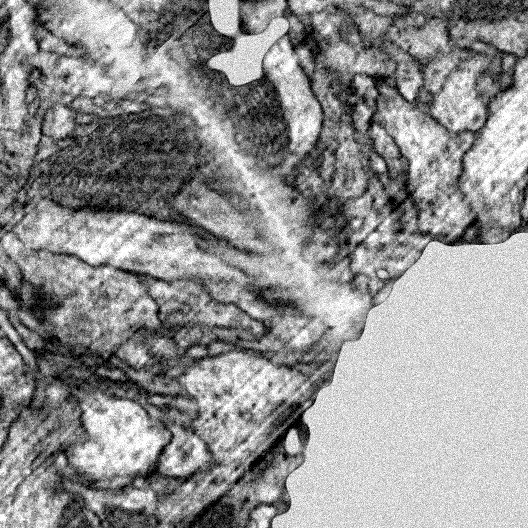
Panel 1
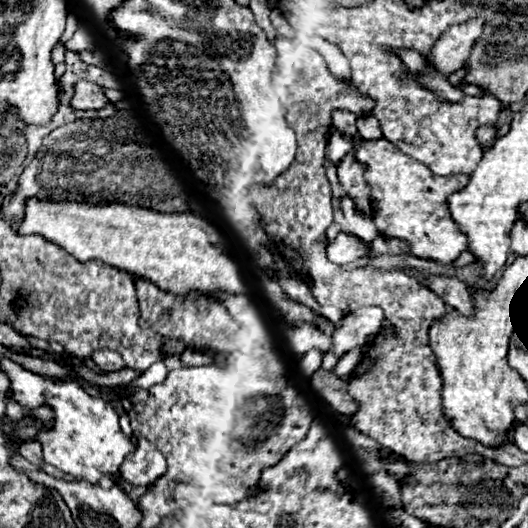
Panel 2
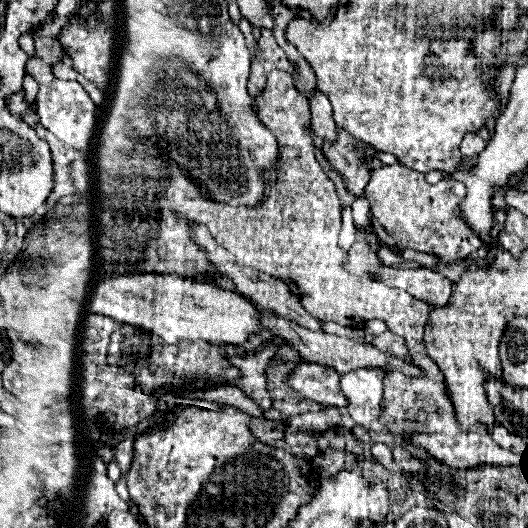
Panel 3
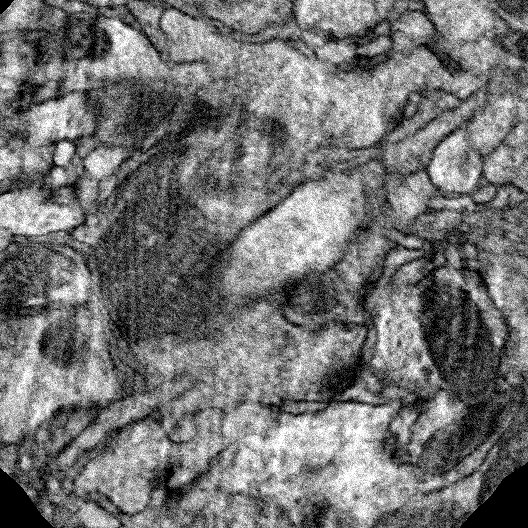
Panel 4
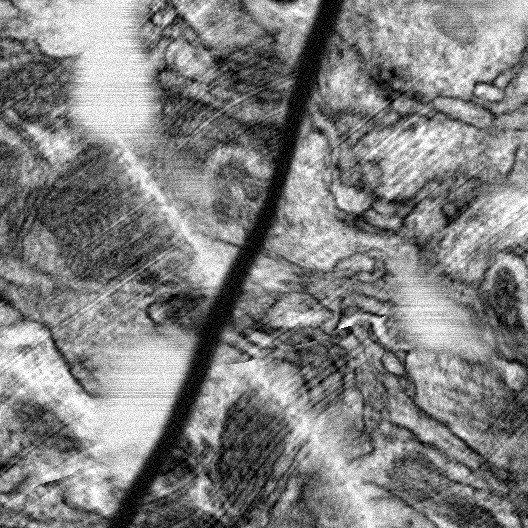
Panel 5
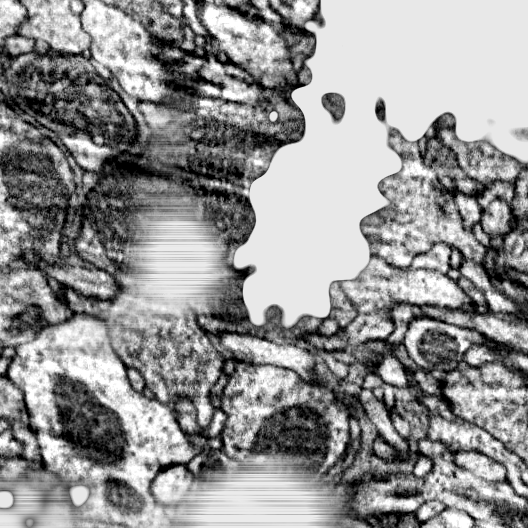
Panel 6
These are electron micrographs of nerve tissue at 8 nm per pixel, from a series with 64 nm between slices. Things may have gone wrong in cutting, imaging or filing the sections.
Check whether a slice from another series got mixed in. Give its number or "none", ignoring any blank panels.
none

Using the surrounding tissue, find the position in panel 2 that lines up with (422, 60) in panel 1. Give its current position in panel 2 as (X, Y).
(415, 102)

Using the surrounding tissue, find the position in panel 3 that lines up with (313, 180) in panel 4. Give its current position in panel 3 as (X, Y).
(249, 295)

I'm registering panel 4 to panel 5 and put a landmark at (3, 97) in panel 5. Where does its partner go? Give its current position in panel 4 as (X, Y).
(12, 299)

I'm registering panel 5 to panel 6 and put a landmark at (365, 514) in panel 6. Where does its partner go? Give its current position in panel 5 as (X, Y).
(311, 505)

